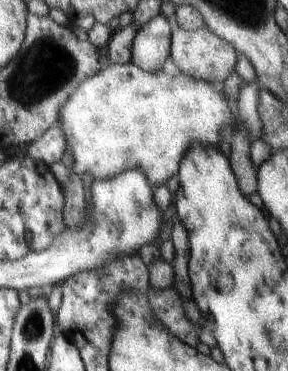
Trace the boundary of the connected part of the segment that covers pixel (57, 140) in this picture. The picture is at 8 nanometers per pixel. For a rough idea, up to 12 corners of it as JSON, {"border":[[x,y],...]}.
{"border":[[55,124],[30,143],[26,153],[51,166],[60,161],[66,137]]}

